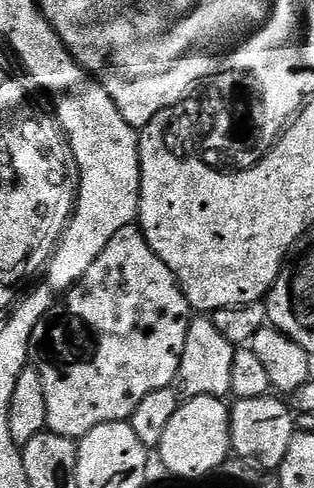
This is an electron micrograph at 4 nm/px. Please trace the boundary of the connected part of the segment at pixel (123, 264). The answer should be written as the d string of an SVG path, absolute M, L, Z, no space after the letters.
M139 225L114 232L98 260L90 264L79 282L32 329L28 356L30 366L41 380L47 429L58 436L79 440L107 422L128 422L134 408L138 408L150 392L167 390L177 381L188 323L193 317L194 311L176 283L176 277L152 251Z

